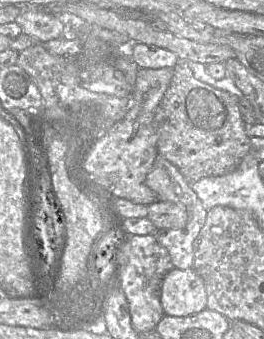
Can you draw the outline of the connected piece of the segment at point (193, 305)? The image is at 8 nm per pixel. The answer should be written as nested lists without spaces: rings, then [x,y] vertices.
[[[174,267],[164,277],[160,301],[165,315],[185,317],[207,308],[207,293],[202,277],[194,268]]]

